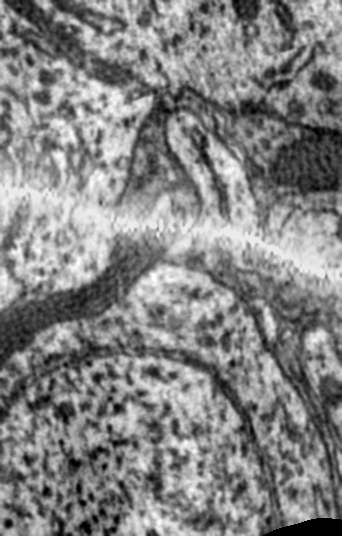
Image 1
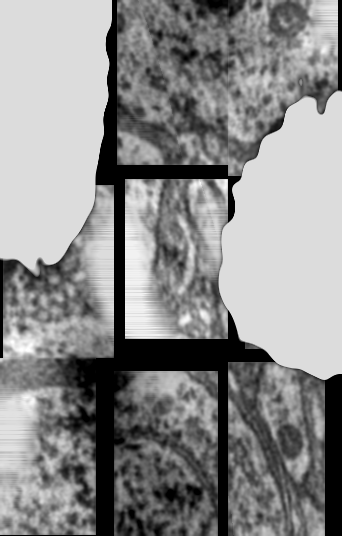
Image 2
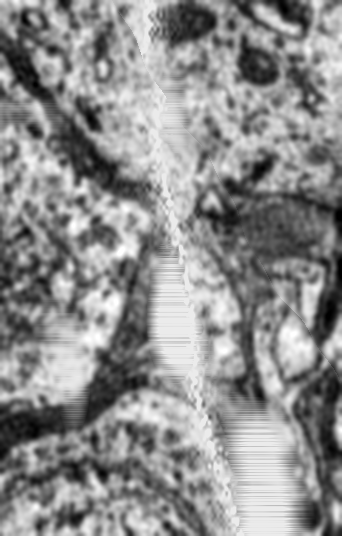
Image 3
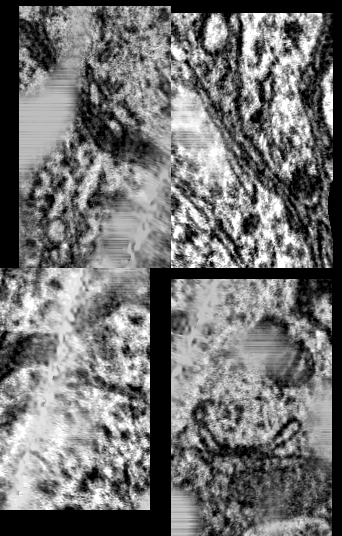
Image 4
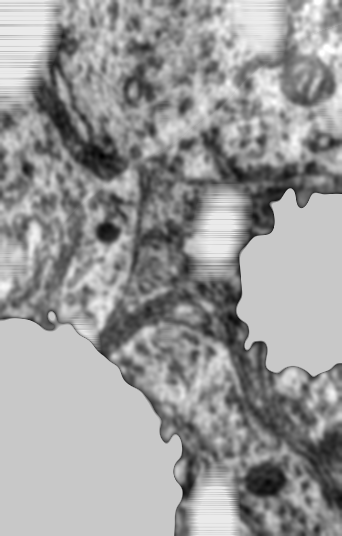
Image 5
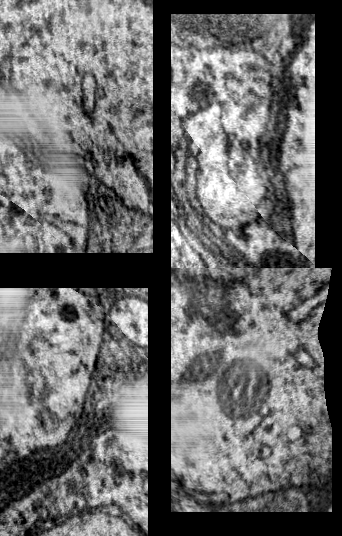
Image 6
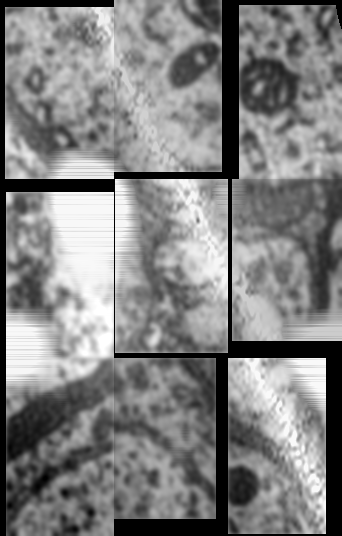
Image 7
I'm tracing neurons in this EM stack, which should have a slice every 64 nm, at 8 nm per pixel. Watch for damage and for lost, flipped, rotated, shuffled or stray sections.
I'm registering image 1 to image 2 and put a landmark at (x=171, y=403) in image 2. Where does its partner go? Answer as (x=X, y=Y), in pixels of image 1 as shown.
(x=190, y=314)

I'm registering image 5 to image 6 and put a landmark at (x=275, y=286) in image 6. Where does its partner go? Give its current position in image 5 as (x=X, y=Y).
(x=314, y=5)

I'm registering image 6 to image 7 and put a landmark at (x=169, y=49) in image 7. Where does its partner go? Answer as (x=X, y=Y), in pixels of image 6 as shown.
(x=148, y=83)

